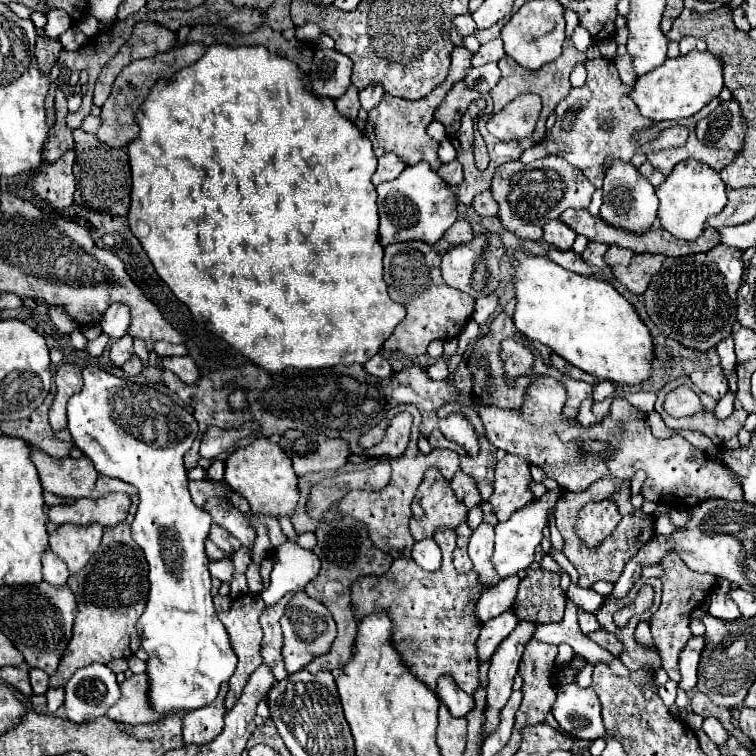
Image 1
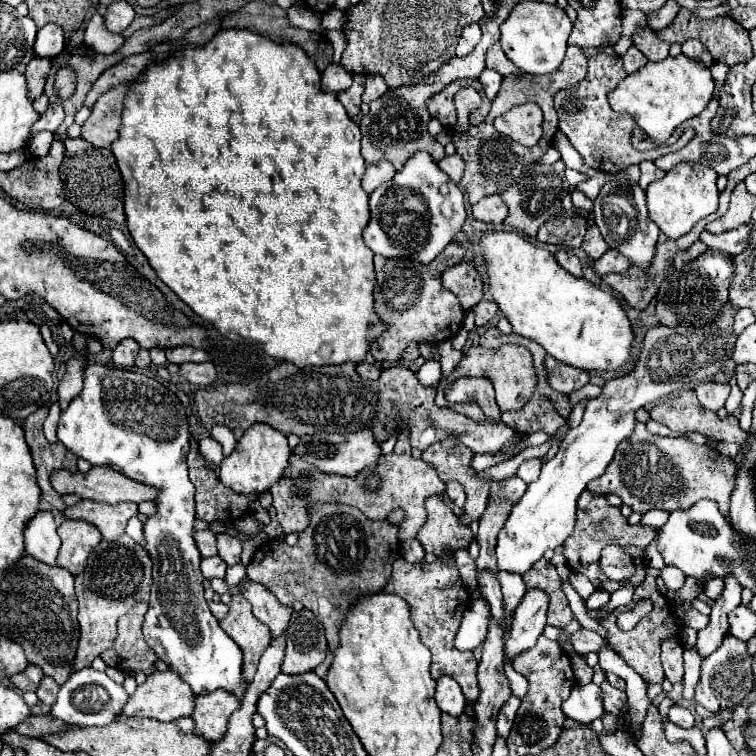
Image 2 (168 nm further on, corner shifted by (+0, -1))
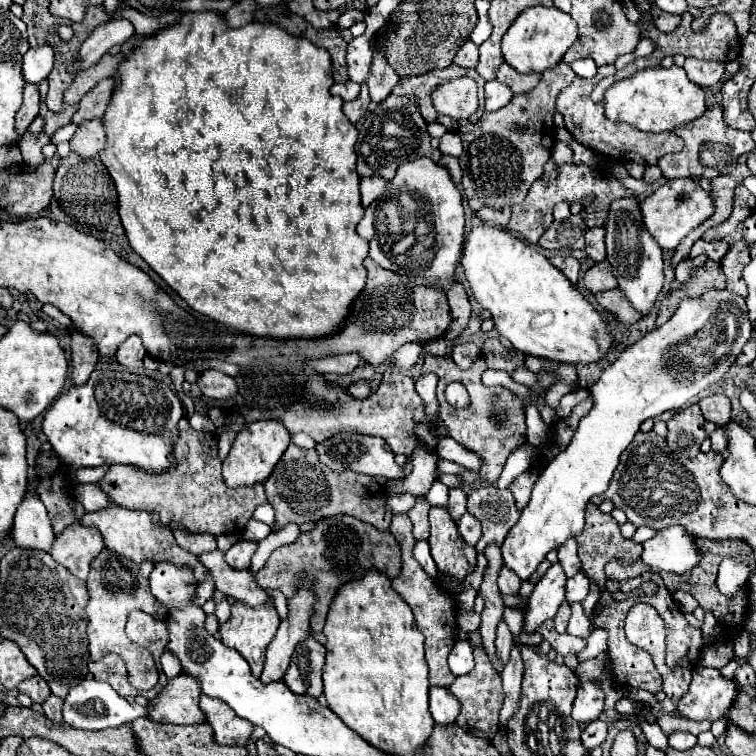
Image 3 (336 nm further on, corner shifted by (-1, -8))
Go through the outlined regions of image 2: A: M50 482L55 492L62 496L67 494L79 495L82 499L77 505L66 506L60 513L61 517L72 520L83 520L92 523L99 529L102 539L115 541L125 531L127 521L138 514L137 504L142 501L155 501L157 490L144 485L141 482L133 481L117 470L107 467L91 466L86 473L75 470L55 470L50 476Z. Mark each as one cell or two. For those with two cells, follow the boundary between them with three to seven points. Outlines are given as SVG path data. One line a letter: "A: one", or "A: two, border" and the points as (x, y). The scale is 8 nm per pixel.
A: two, border (82, 499), (89, 498), (98, 502), (109, 503), (131, 501), (136, 504)

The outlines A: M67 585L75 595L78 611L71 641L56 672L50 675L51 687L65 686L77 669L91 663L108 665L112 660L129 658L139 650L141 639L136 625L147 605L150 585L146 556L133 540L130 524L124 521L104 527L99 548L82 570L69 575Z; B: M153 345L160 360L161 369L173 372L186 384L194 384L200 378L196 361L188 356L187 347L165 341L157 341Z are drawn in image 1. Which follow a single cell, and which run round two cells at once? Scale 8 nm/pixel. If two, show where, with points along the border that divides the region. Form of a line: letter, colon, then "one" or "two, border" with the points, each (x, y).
A: one
B: two, border (187, 355), (173, 355), (163, 357), (160, 360)

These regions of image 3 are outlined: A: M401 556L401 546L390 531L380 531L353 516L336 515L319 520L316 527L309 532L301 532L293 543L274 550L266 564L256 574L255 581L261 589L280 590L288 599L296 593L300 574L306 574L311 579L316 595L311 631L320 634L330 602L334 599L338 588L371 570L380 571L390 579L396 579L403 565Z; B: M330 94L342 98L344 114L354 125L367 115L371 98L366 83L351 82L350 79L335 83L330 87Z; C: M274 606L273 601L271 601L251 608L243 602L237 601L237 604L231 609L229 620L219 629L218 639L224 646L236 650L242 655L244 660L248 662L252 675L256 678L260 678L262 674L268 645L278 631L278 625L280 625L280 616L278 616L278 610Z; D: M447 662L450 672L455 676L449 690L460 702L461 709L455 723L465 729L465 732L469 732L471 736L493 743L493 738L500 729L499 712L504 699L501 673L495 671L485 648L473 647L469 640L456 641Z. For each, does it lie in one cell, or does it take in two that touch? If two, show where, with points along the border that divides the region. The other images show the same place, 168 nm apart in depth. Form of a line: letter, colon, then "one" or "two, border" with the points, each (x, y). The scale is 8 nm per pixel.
A: one
B: two, border (361, 83), (357, 96), (350, 101), (343, 102)
C: one
D: two, border (473, 647), (473, 667), (461, 676), (455, 677)

